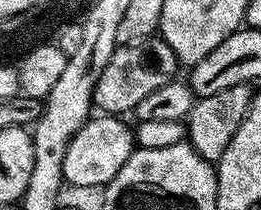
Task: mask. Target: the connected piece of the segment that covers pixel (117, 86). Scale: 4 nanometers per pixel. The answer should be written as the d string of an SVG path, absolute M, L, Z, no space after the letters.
M159 36L130 46L118 46L111 60L107 60L107 68L103 68L99 84L95 84L93 105L105 116L128 115L128 110L129 113L136 111L139 100L174 81L178 77L177 70L179 71L179 63L175 52Z

